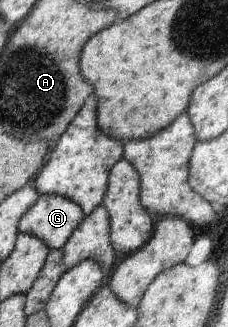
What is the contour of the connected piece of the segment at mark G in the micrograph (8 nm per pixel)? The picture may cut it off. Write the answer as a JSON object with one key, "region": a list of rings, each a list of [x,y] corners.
{"region":[[[42,195],[23,218],[20,231],[42,238],[52,249],[64,249],[86,214],[81,205],[59,195]]]}

